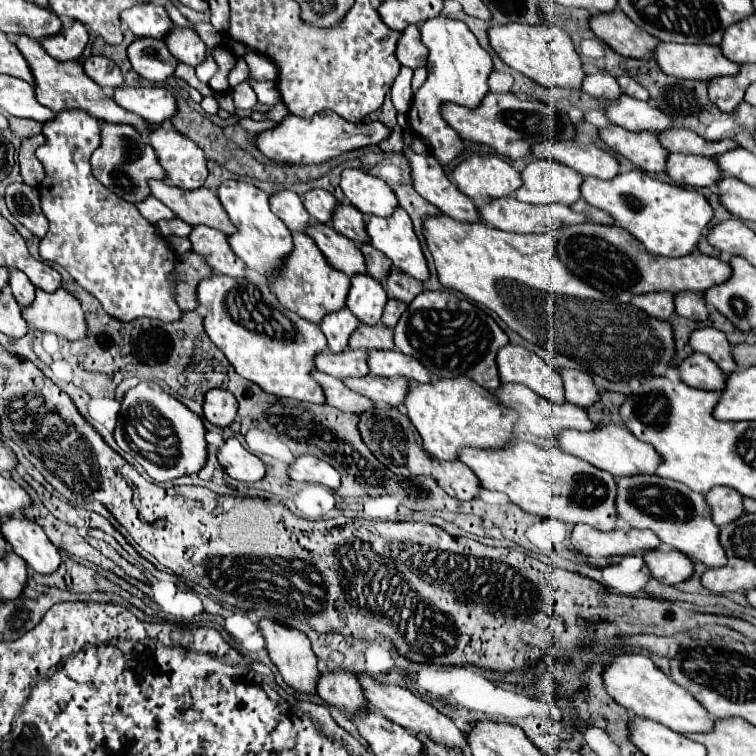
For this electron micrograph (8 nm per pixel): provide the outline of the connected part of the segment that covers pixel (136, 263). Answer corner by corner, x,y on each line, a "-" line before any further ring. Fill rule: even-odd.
63,110
53,122
43,124
45,144
35,150
37,160
45,168
41,182
41,210
49,220
49,232
39,242
39,256
47,262
63,266
73,280
93,294
103,310
121,322
133,322
137,318
153,318
161,322
181,320
183,312
175,302
175,254
167,240
149,224
135,204
117,198
91,174
89,158
101,144
101,128
95,118
89,118
83,110

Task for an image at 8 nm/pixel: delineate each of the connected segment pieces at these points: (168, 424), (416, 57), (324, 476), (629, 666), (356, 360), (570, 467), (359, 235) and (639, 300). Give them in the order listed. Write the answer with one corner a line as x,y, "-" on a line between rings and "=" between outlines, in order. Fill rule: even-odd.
141,382
125,392
113,438
117,446
133,456
157,482
195,474
205,466
207,460
207,442
201,418
179,400
163,392
163,388
155,382
=
409,26
409,30
405,30
405,34
401,34
399,42
397,42
397,60
401,62
401,66
407,66
411,70
421,68
427,64
427,48
421,42
421,32
417,26
=
309,454
297,456
295,462
289,464
287,474
295,482
315,482
315,484
323,484
333,490
341,484
339,472
331,464
327,464
321,458
309,456
=
647,652
621,654
611,658
605,664
601,676
605,682
607,694
637,716
655,720
681,734
705,732
709,730
709,726
713,726
713,716
705,712
705,708
685,688
677,686
667,674
663,674
655,666
655,662
647,656
=
345,348
339,354
317,354
315,358
317,370
325,372
329,376
335,378
361,378
369,374
369,366
367,366
367,352
365,350
349,350
=
515,440
505,450
465,448
459,452
459,460
479,476
487,490
507,494
513,504
521,506
529,514
569,524
581,522
603,532
617,528
617,480
559,448
539,448
535,444
=
337,204
337,214
333,214
333,228
339,234
353,240
355,244
365,244
365,242
369,242
365,224
367,224
367,218
359,210
353,210
351,204
349,206
=
653,292
653,294
633,296
631,304
645,310
649,316
661,318
661,320
669,320
675,312
673,294
669,294
669,292

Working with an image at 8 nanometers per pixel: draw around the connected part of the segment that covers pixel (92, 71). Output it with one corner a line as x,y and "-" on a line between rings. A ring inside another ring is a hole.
89,56
83,66
85,66
87,76
91,80
95,80
99,86
103,86
103,88
123,86
123,74
113,60
109,60
105,56

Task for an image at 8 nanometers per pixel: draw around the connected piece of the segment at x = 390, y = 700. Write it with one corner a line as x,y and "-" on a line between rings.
357,674
357,682
363,688
367,704
375,706
377,710
381,710
391,722
403,726
409,734
427,736
427,738
433,738
435,742
441,742
441,744
447,744
447,746
453,746
453,748
459,748
459,750
467,748
465,734
447,716
443,716
441,712
437,712
431,704
423,702
419,696
415,696
407,688
401,688
397,684
381,684
375,678
371,678
369,674

